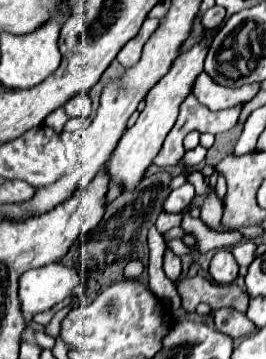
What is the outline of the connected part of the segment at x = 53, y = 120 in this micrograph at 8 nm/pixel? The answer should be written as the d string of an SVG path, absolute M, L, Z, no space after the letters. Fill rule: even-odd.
M58 108L58 110L54 110L54 112L44 120L44 124L50 126L50 128L54 128L56 132L62 132L62 128L64 128L64 124L66 124L68 120L70 120L68 114L66 114L62 108Z

